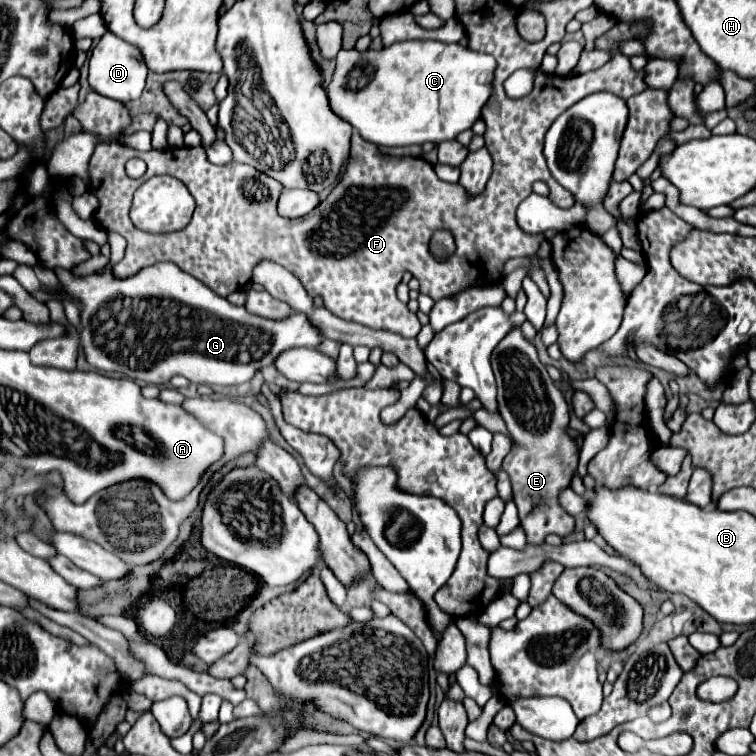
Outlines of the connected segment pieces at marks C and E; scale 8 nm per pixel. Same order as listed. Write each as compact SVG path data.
M400 41L390 47L366 51L340 49L326 95L330 109L374 145L422 145L426 141L442 143L456 139L458 133L470 129L480 117L480 109L490 97L494 67L496 63L490 55L440 41Z
M520 329L510 331L496 351L492 353L492 369L496 375L496 385L498 385L498 411L502 419L506 421L506 429L512 437L512 449L506 455L504 467L508 475L512 477L512 487L514 487L514 503L518 507L518 517L520 517L520 527L526 533L528 543L532 545L542 545L546 535L560 535L566 537L574 533L576 521L572 515L564 511L564 507L558 503L560 491L568 489L572 485L572 477L576 475L578 469L578 459L580 459L580 447L578 443L568 435L568 421L570 421L570 407L562 395L562 391L556 387L556 383L550 379L546 367L538 361L536 347L526 341L520 333Z

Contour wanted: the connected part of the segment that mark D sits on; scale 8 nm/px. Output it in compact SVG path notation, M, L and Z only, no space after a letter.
M106 31L102 35L102 39L98 41L98 45L92 49L92 57L90 57L90 87L110 99L128 103L132 99L138 99L144 91L146 85L146 75L148 75L148 67L144 61L144 55L140 53L140 49L136 45L130 45L128 41L116 37L114 33Z

